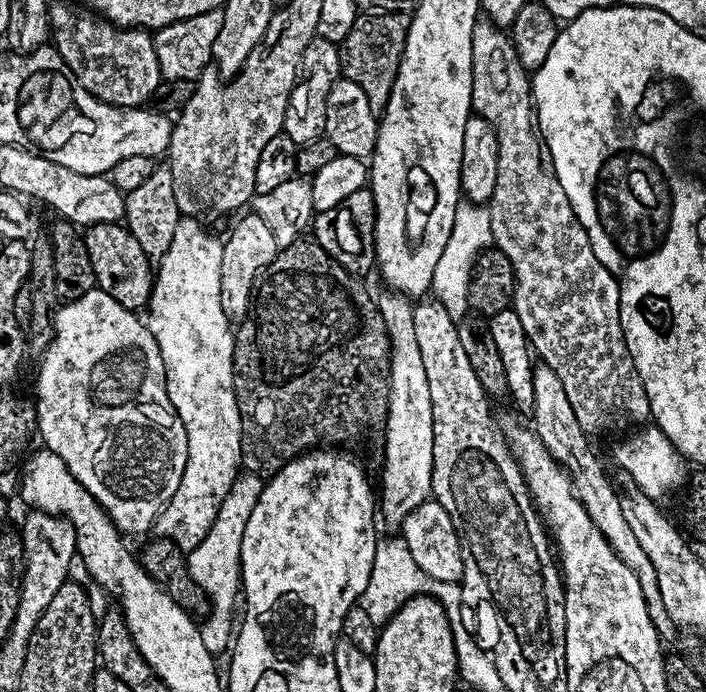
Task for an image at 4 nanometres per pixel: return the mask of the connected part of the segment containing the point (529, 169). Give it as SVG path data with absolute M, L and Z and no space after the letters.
M487 18L477 19L472 35L472 111L490 122L498 138L498 182L494 182L494 194L486 207L495 247L500 248L514 266L516 293L512 308L518 318L522 318L522 330L526 330L531 351L540 354L542 362L558 374L578 425L587 434L643 425L650 416L650 402L624 341L617 277L598 262L594 246L590 246L590 238L582 222L578 222L554 166L546 159L546 149L534 119L532 82L518 58L511 35Z

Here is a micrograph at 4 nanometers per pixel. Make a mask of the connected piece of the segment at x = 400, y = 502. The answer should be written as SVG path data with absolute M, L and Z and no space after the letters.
M396 324L388 335L390 341L390 371L388 374L388 414L382 425L384 432L384 474L382 476L382 492L378 494L378 512L390 527L399 529L409 513L422 506L432 496L432 471L434 470L434 410L430 402L430 382L426 382L426 366L422 366L422 350L418 350L418 338L414 332L408 332L408 324Z

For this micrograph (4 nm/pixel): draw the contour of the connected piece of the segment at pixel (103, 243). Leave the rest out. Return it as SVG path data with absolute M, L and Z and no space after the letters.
M123 223L93 224L83 233L86 242L86 254L90 258L90 266L96 275L96 287L100 288L114 302L133 310L147 309L148 300L152 297L152 285L154 283L154 264L148 259L148 255L138 246L138 238L134 238L132 231Z

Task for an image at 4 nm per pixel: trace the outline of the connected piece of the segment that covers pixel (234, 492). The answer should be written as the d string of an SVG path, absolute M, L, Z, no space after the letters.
M251 474L237 475L232 482L232 489L226 494L218 514L214 518L214 526L202 538L197 548L192 548L186 553L188 577L199 586L204 594L205 601L212 604L212 617L208 625L204 624L200 632L203 645L212 656L219 657L220 652L227 653L234 640L234 628L228 625L232 616L232 607L242 592L242 573L240 570L240 555L242 554L242 534L246 534L246 522L250 519L251 512L260 497L262 487L261 477Z

